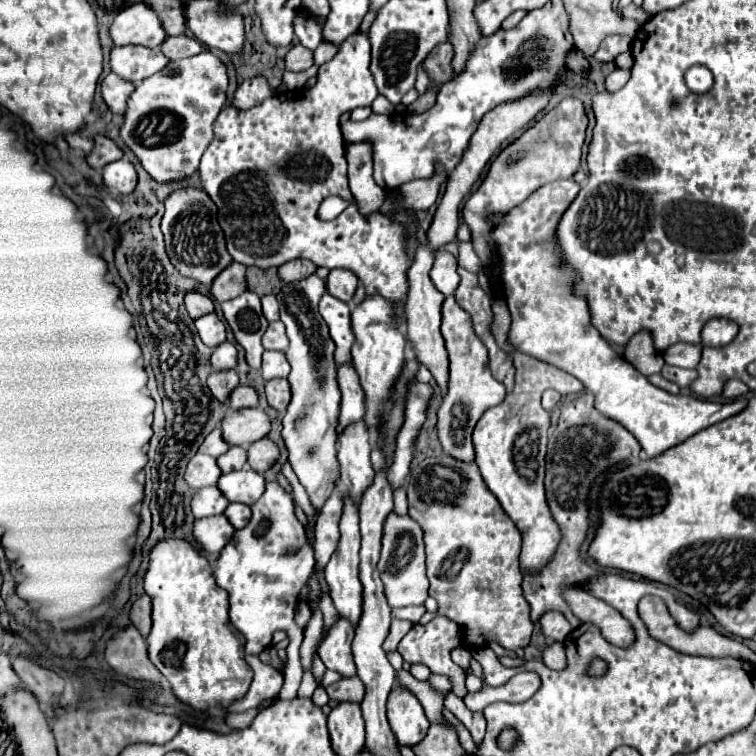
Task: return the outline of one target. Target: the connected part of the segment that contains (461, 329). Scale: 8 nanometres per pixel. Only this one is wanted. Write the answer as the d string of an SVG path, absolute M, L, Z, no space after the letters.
M445 297L443 301L443 321L441 321L441 335L445 339L445 347L451 361L451 377L449 377L449 391L443 399L443 405L437 411L437 435L443 451L457 461L471 463L475 459L475 449L471 441L471 433L479 417L489 409L499 405L505 399L505 387L493 379L487 371L487 349L481 339L475 335L471 327L471 319L467 313L455 303L453 297Z

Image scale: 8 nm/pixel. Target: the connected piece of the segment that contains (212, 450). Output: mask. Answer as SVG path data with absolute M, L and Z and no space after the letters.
M213 429L213 431L205 437L205 441L203 441L203 445L199 447L199 451L201 451L201 453L207 453L207 455L211 455L211 457L219 457L219 455L227 453L229 447L231 447L231 445L221 437L221 429Z

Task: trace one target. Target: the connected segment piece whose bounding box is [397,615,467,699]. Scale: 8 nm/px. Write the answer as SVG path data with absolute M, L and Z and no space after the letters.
M437 615L427 625L415 623L413 629L397 645L397 651L409 663L423 663L423 665L427 665L431 669L431 673L447 675L451 679L453 691L457 693L457 697L463 699L467 695L467 689L465 689L465 673L462 668L452 661L450 656L451 649L455 649L459 645L461 635L463 633L461 633L461 629L459 629L457 623L453 623L451 619L447 619L443 615Z

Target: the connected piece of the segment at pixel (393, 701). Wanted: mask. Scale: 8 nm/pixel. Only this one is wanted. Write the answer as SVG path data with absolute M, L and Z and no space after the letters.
M399 681L395 683L387 699L387 719L391 723L391 729L395 731L397 741L409 747L419 743L419 739L423 739L429 727L421 703Z

